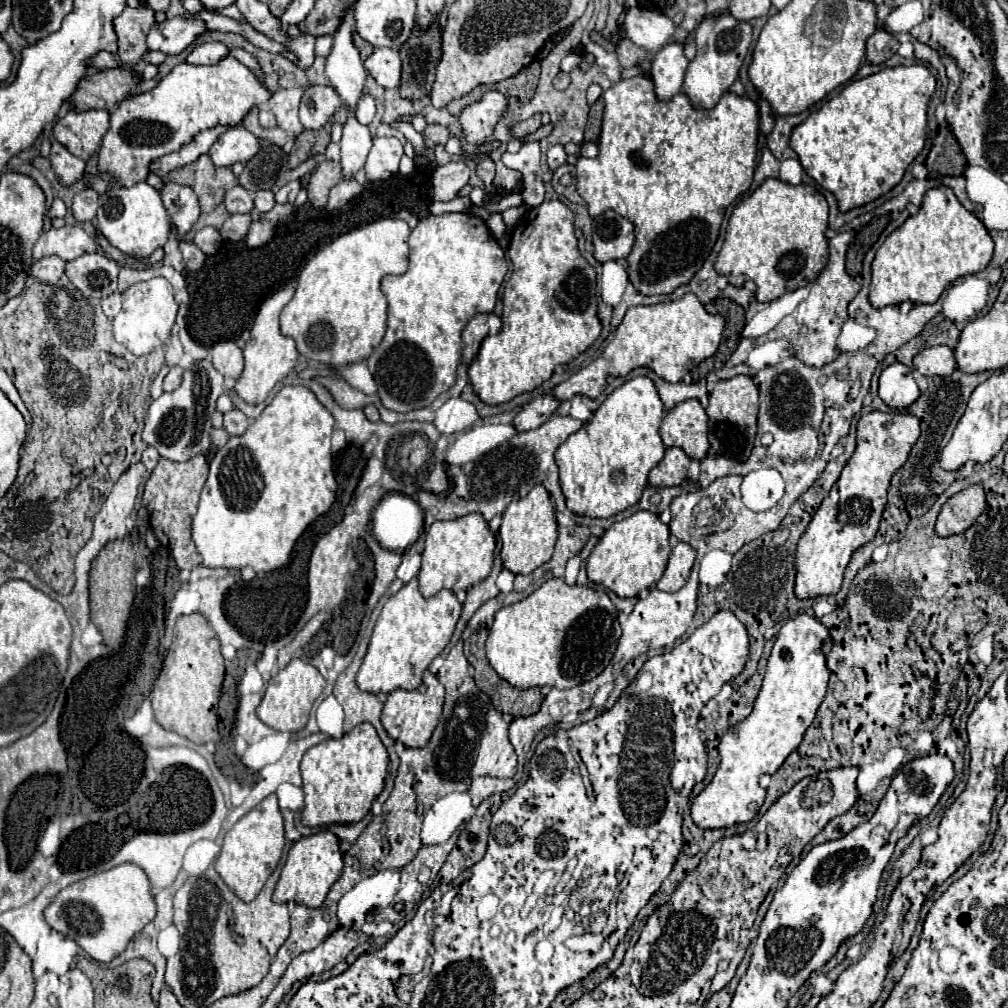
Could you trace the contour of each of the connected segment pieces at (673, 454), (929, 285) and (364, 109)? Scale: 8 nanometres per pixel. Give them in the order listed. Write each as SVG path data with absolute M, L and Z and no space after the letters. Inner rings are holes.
M668 448L662 462L650 470L648 484L654 488L680 486L686 482L686 468L690 458L680 448Z
M934 188L924 194L916 216L910 216L878 248L872 262L870 304L884 308L900 302L934 304L944 288L956 278L982 272L994 252L994 242L984 224L970 214L952 194L950 188Z
M362 96L358 100L358 106L354 110L354 116L360 124L368 126L372 120L374 120L374 114L376 114L376 106L374 106L374 98L372 96Z

